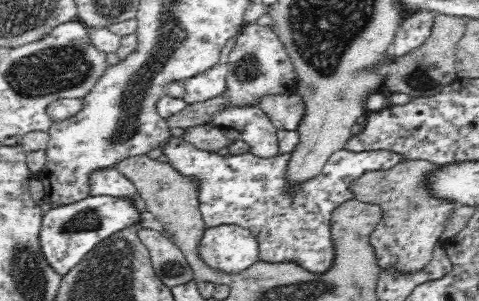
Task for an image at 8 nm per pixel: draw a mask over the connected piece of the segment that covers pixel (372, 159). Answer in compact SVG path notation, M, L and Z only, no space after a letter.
M170 136L163 154L175 171L197 183L199 210L208 228L228 224L242 226L257 239L259 261L293 262L318 274L328 271L334 264L330 215L338 205L355 198L350 190L354 181L367 171L390 169L404 160L399 153L387 149L354 153L344 148L329 157L316 177L288 190L286 167L292 152L271 158L258 157L250 151L222 156L198 149L182 137Z

